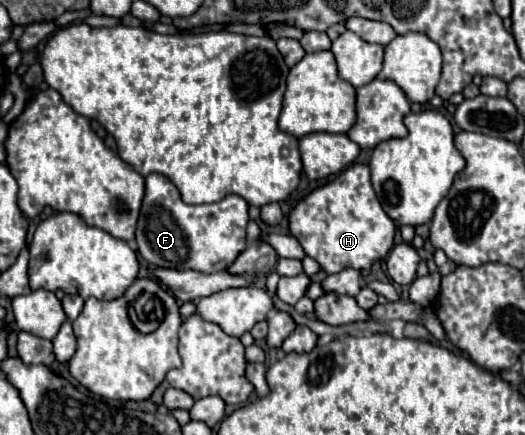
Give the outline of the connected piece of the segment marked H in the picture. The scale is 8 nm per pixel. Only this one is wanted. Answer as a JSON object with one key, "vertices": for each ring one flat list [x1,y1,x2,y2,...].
{"vertices":[[353,163,337,179,303,197,289,215,289,229,305,253,317,259,329,275,349,267,357,271,371,269,375,261,389,253,395,237,395,221,383,213,369,181,369,165,365,163]]}

